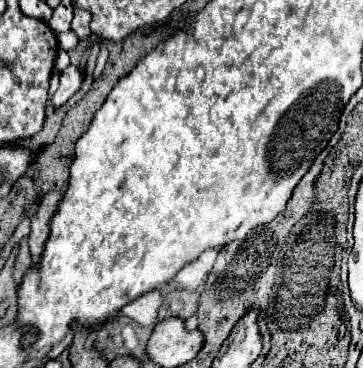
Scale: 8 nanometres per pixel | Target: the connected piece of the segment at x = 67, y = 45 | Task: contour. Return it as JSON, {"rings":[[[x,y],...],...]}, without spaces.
{"rings":[[[67,31],[67,33],[57,33],[57,41],[59,41],[59,49],[65,49],[65,51],[71,51],[75,45],[77,45],[77,35],[73,31]]]}

